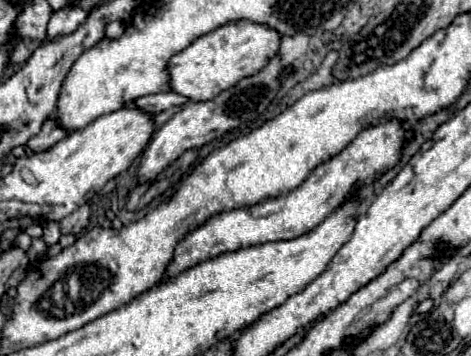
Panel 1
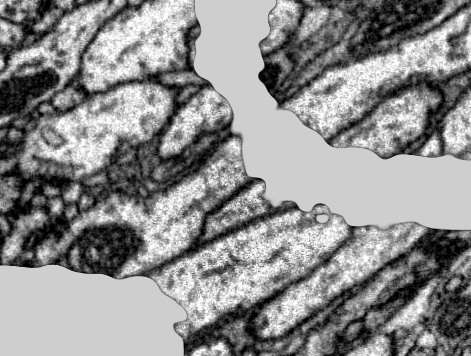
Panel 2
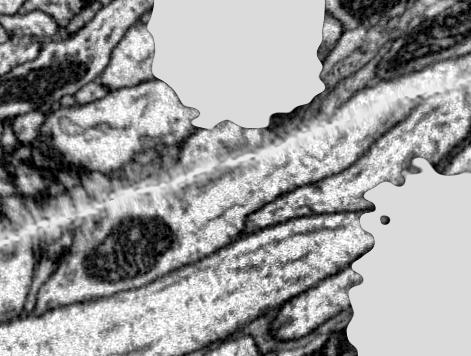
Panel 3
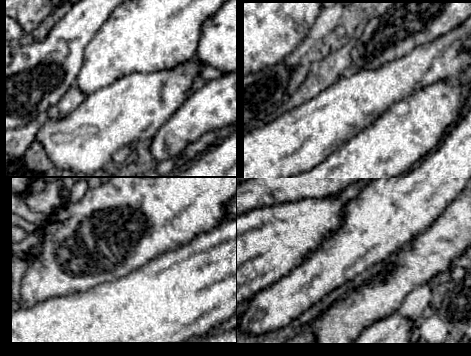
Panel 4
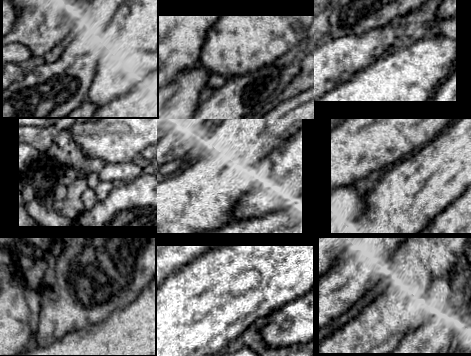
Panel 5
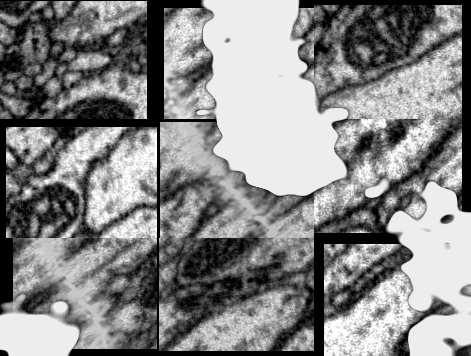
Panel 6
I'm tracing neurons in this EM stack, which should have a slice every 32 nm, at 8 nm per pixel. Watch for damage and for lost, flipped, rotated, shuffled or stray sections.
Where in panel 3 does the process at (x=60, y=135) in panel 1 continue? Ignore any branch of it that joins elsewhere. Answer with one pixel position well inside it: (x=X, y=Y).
(x=89, y=94)

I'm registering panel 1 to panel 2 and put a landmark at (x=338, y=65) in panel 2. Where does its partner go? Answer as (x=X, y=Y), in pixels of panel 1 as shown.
(x=318, y=92)

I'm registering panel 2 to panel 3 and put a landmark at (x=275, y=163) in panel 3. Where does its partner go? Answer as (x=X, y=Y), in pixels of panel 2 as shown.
(x=234, y=155)

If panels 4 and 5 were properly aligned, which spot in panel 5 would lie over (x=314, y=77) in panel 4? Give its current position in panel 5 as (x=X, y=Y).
(x=310, y=71)

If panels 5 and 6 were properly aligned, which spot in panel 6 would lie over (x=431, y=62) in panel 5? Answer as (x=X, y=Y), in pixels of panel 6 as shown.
(x=278, y=311)

